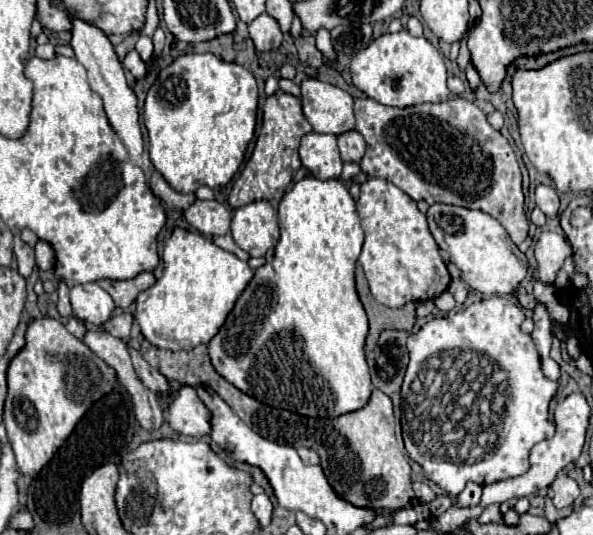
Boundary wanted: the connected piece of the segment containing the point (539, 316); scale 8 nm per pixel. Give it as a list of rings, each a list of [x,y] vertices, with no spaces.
[[[537,303],[535,305],[533,321],[535,321],[535,329],[531,333],[533,343],[535,343],[541,359],[547,359],[549,351],[551,351],[551,319],[549,319],[545,303]]]

